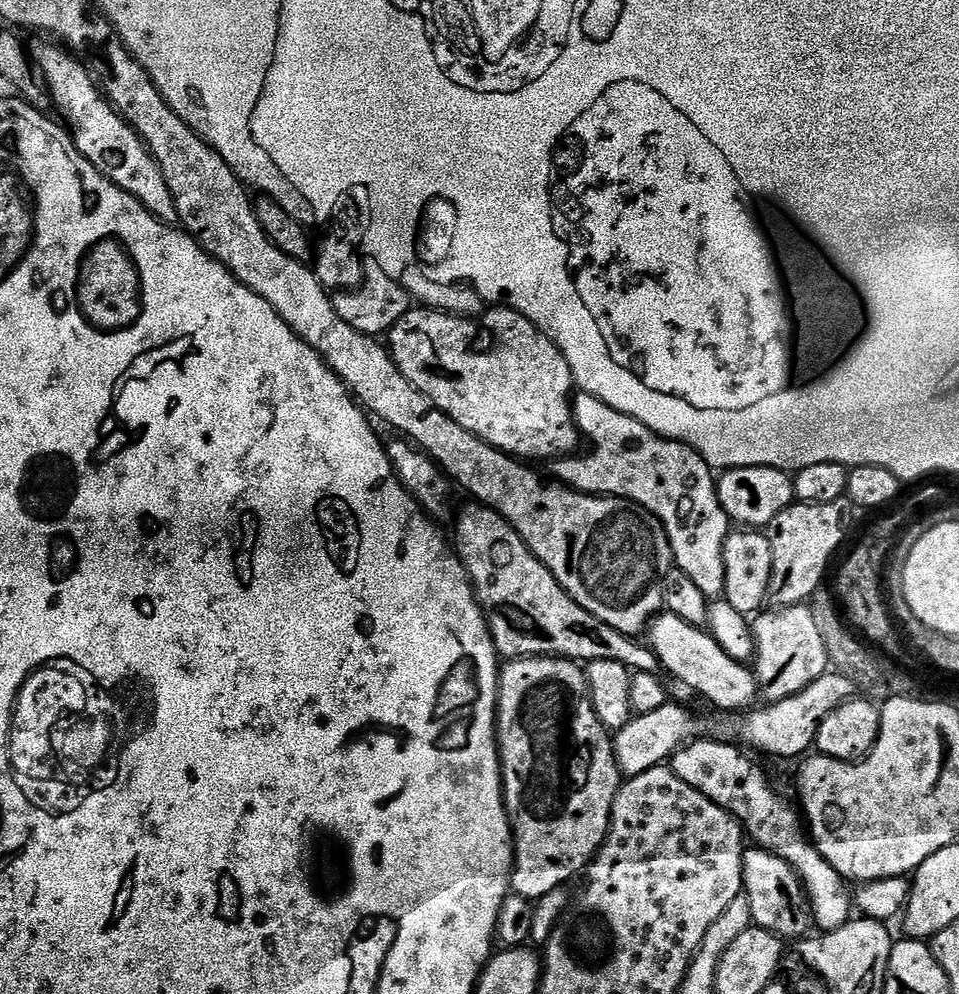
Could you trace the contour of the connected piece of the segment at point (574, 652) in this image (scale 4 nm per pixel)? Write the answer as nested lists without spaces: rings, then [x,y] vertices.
[[[468,502],[461,510],[456,520],[454,551],[468,572],[480,607],[487,613],[488,628],[492,631],[492,640],[501,657],[559,656],[577,662],[609,660],[622,662],[633,673],[657,671],[658,661],[651,647],[643,643],[640,645],[639,639],[614,630],[614,626],[606,626],[606,622],[590,614],[590,610],[574,602],[574,598],[570,598],[568,591],[554,578],[552,571],[528,549],[524,539],[516,533],[516,528],[506,522],[502,513],[494,511],[487,504]]]

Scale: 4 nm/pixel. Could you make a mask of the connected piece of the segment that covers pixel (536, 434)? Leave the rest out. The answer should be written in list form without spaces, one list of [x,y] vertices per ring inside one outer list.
[[[416,306],[387,333],[386,344],[400,373],[422,390],[433,409],[445,412],[490,446],[525,462],[552,462],[573,455],[581,447],[582,433],[572,412],[574,381],[570,366],[558,346],[538,331],[524,312],[492,306],[480,315],[457,315]]]

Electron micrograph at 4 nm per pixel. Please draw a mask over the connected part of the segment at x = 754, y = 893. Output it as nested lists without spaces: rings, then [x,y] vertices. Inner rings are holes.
[[[745,847],[743,895],[750,898],[755,927],[764,928],[788,942],[799,941],[813,931],[812,900],[804,886],[803,877],[790,862],[767,852],[765,848]]]

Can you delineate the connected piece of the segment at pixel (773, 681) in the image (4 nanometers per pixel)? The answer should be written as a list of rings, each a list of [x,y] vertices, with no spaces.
[[[795,604],[793,608],[764,610],[755,619],[756,622],[754,620],[751,625],[755,636],[754,671],[756,683],[762,689],[765,701],[775,702],[790,698],[810,686],[810,682],[818,679],[823,672],[829,671],[826,642],[822,640],[818,622],[814,622],[811,607]]]

